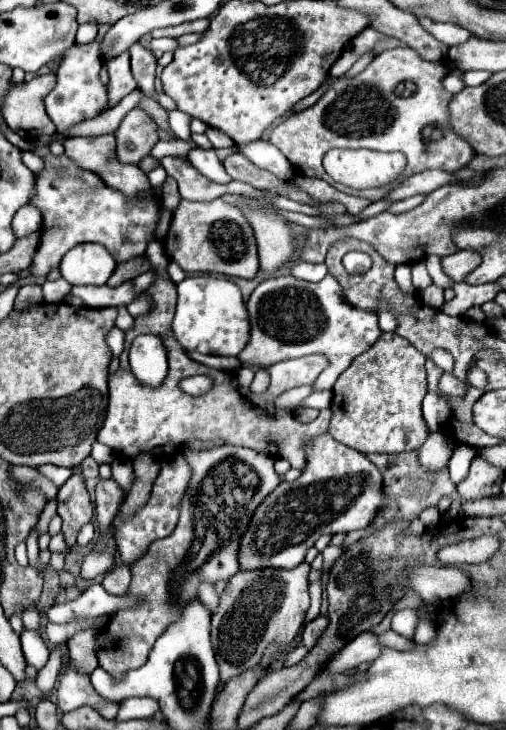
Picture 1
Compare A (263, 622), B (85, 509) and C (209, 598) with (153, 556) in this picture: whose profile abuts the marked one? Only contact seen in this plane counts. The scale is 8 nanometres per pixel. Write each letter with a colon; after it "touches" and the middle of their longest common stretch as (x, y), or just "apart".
A: touches (233, 574)
B: apart
C: touches (201, 582)

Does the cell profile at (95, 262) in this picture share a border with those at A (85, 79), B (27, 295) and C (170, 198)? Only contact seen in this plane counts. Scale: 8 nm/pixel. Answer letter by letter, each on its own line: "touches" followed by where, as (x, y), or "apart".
A: apart
B: apart
C: apart

